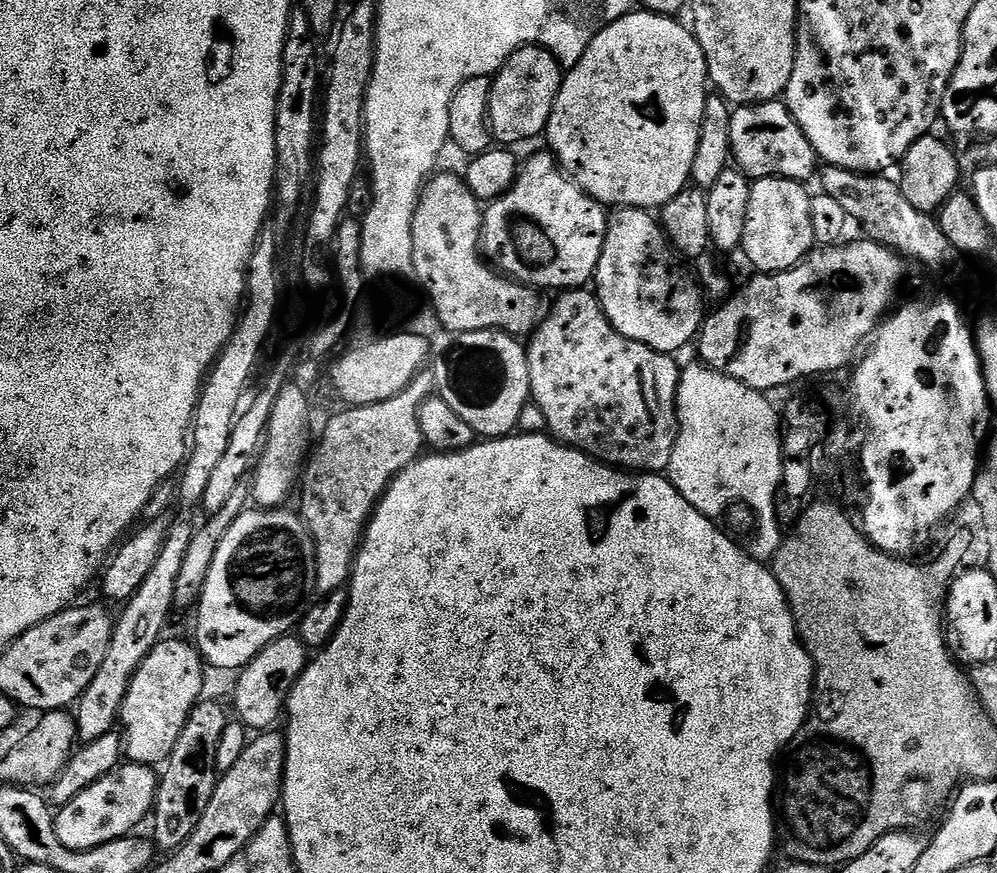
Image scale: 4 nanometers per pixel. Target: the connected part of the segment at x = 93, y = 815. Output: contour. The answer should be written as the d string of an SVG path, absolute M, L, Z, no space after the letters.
M121 763L119 768L82 790L74 802L55 813L56 833L70 850L95 848L98 843L96 828L120 828L116 830L136 830L136 827L149 819L156 801L158 776L147 764Z

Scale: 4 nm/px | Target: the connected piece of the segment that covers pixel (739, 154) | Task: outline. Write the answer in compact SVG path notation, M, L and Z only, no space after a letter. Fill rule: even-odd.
M779 99L737 107L730 122L730 142L735 167L753 181L767 176L781 176L787 180L808 182L812 175L812 179L817 175L818 157L814 146L810 146L798 122L794 122L787 104Z

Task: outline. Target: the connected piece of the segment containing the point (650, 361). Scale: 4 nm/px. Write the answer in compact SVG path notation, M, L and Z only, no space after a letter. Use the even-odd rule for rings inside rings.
M568 290L557 296L560 297L557 298L556 305L553 303L549 307L544 321L539 324L526 344L528 369L530 370L530 386L532 387L530 400L531 403L538 406L538 410L542 410L542 414L546 414L548 432L561 445L577 448L579 452L585 452L587 456L592 457L593 460L599 460L601 464L637 474L667 473L670 466L670 458L674 454L674 442L676 441L678 431L676 395L678 394L682 369L676 364L675 359L671 355L655 352L653 348L646 346L642 342L627 340L622 334L618 334L618 330L614 330L614 326L606 318L606 314L600 306L600 301L596 299L591 291Z

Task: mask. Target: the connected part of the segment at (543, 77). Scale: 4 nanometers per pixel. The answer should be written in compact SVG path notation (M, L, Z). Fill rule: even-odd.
M535 46L518 49L492 80L492 93L488 99L491 139L500 146L516 146L512 144L532 140L535 136L543 137L563 80L564 72L554 54Z

